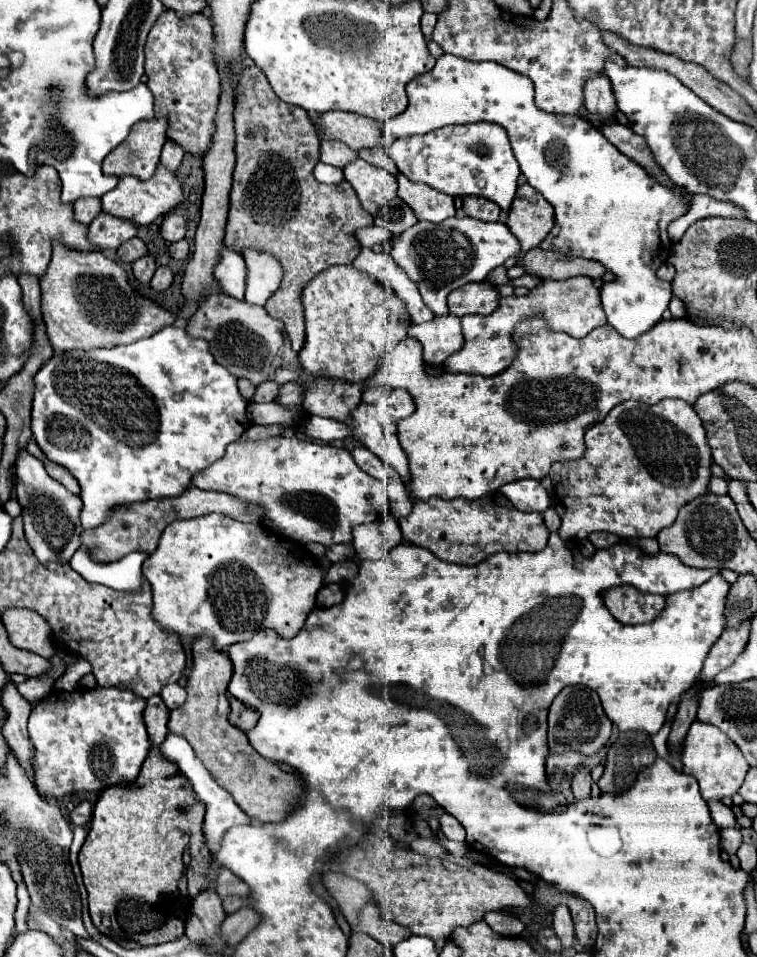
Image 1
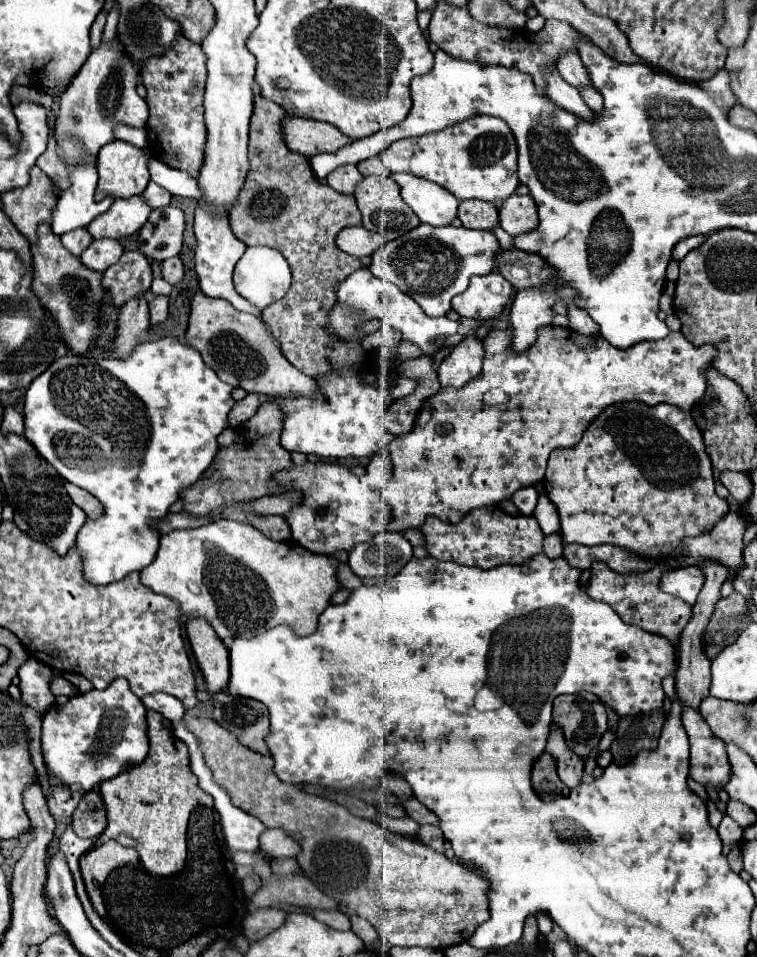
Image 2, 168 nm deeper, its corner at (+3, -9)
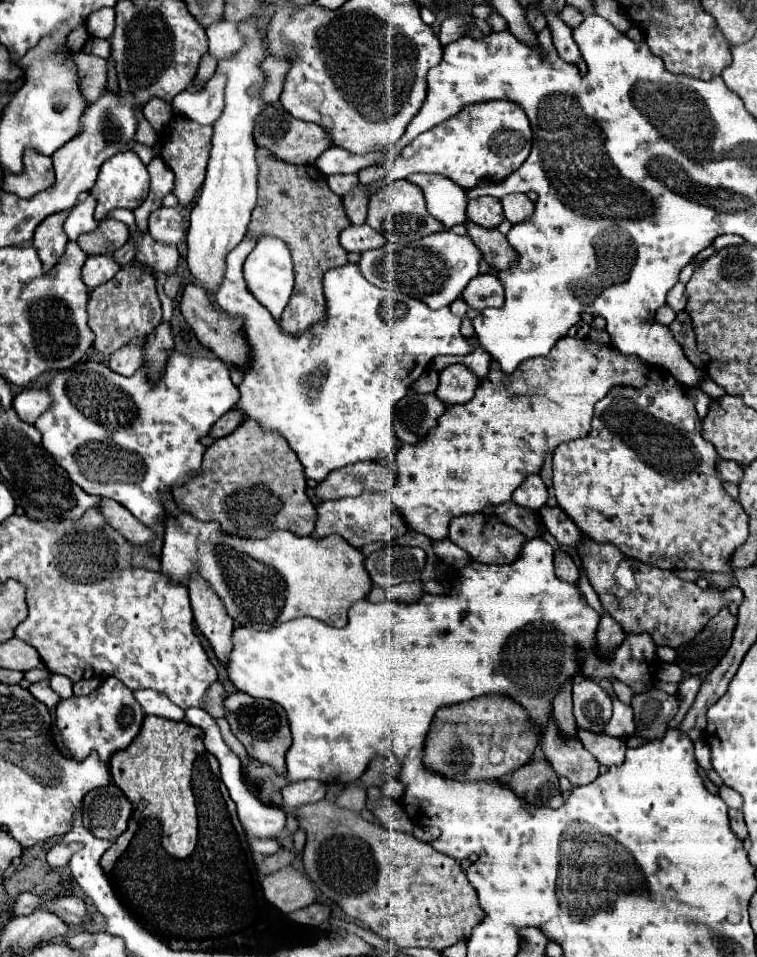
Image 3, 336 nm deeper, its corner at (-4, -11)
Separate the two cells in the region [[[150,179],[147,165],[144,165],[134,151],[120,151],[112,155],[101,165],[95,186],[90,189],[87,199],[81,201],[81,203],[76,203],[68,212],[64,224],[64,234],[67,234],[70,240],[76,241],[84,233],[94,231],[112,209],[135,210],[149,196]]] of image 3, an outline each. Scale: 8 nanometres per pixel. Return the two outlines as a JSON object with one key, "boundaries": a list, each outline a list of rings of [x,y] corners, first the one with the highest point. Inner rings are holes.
{"boundaries":[[[[132,150],[117,152],[110,159],[106,159],[100,167],[95,186],[90,189],[97,198],[94,217],[104,220],[107,213],[115,208],[135,210],[149,196],[150,179],[147,165],[144,165],[141,158]]],[[[89,192],[87,199],[81,201],[81,203],[76,203],[71,208],[64,224],[64,234],[67,234],[70,240],[76,241],[84,233],[94,231],[102,222],[102,220],[97,220],[94,217],[96,206],[97,198],[93,193]]]]}

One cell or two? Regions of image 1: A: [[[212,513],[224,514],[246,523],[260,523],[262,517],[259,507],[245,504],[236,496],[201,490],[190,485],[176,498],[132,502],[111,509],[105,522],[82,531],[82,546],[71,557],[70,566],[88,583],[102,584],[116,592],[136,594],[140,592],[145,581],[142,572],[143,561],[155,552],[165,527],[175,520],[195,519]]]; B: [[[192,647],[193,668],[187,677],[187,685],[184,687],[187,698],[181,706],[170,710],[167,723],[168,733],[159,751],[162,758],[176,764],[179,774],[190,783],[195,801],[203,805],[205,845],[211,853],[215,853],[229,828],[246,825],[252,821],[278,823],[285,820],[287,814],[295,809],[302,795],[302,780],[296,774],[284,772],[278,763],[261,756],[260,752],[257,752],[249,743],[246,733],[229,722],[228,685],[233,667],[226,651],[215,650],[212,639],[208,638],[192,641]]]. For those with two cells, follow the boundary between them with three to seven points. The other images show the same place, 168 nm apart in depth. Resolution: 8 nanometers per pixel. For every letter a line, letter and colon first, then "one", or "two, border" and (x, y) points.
A: two, border (82, 545), (87, 554), (99, 562), (119, 559), (131, 551), (143, 551), (147, 555)
B: two, border (168, 732), (176, 732), (184, 738), (210, 775), (252, 820)

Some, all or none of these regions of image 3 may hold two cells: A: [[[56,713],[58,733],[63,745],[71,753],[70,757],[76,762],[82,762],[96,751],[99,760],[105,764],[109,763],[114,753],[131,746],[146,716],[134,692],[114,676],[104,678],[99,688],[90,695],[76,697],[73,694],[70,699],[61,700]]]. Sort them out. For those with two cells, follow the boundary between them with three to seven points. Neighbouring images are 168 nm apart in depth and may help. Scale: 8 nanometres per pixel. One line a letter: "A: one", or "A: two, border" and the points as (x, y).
A: one

